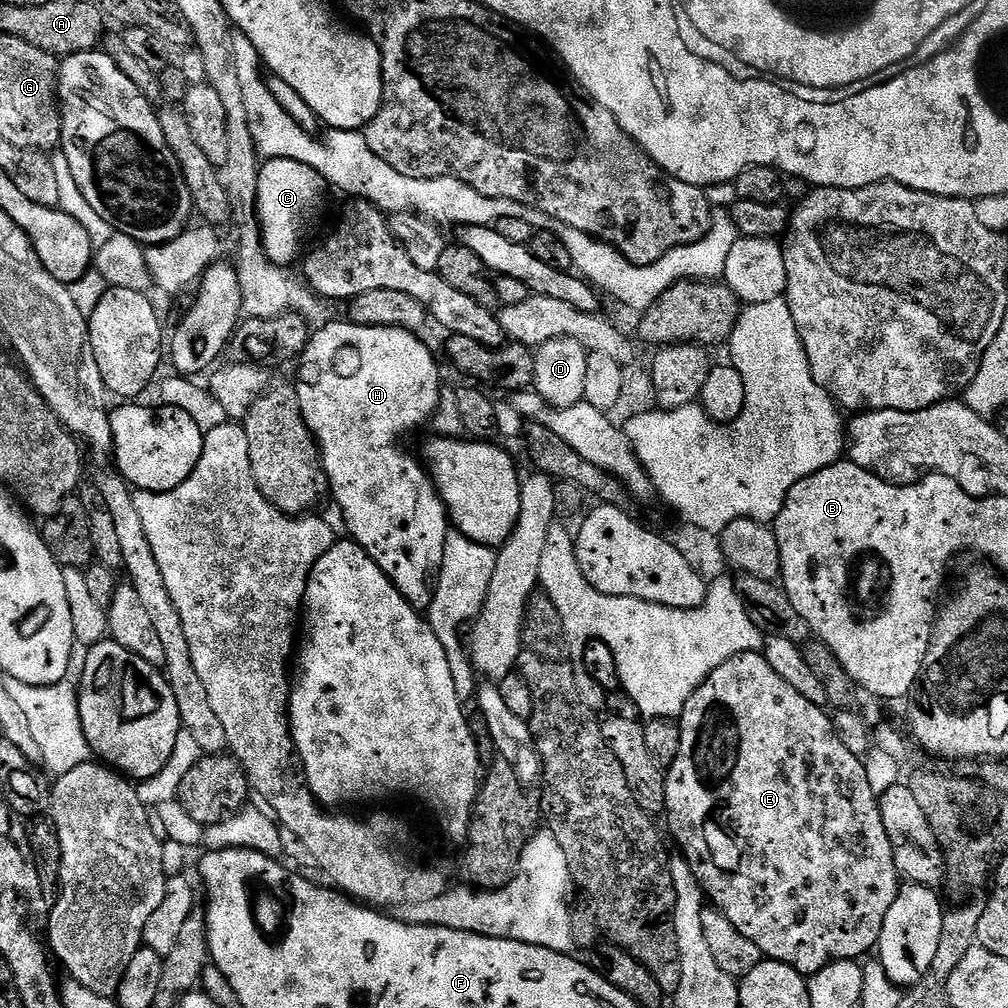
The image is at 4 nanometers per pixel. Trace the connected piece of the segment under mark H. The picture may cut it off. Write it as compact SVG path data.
M351 322L343 323L328 324L325 328L320 328L317 332L315 329L311 333L306 350L301 354L298 361L300 373L297 374L296 380L294 379L300 412L304 416L306 426L312 431L317 444L320 446L320 454L324 458L324 472L328 475L328 482L331 485L330 496L334 503L342 508L342 513L345 514L349 537L359 544L371 560L392 579L392 585L406 597L413 608L427 610L435 596L436 583L439 582L440 571L443 566L443 547L446 546L450 521L448 512L440 501L440 495L436 493L436 488L432 485L432 477L428 475L423 463L417 457L415 460L410 453L403 452L396 443L399 442L400 436L414 431L415 428L422 427L423 424L425 427L431 421L442 391L440 368L436 365L431 350L420 341L421 337L417 333L407 332L401 328L375 328L374 326L362 326Z

